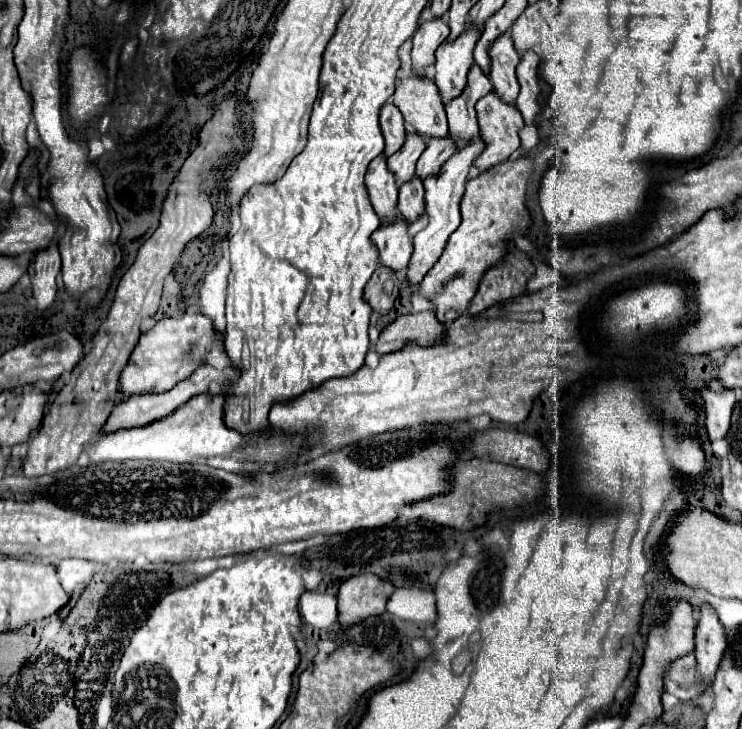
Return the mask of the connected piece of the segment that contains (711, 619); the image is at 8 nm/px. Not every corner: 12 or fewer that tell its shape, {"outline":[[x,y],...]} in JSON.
{"outline":[[710,604],[696,628],[698,672],[710,684],[726,648],[726,632]]}

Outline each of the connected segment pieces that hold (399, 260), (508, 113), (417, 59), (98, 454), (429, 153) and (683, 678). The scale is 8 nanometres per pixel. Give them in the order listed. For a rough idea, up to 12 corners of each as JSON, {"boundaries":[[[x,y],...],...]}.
{"boundaries":[[[402,216],[380,226],[372,242],[384,268],[400,272],[412,256]],[[494,92],[478,100],[486,172],[518,150],[524,120]],[[432,18],[412,38],[412,74],[424,78],[450,28]],[[194,396],[144,428],[100,436],[94,464],[192,462],[244,444],[224,396]],[[430,138],[422,152],[416,174],[436,176],[454,154],[454,142]],[[694,654],[680,656],[664,674],[664,692],[678,700],[702,694]]]}

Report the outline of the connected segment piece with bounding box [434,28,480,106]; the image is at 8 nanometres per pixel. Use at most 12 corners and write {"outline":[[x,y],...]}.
{"outline":[[468,28],[436,52],[434,82],[444,106],[466,88],[480,38]]}

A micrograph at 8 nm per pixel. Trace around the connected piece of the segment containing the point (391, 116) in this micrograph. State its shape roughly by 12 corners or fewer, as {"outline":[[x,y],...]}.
{"outline":[[388,102],[380,112],[386,140],[384,156],[392,156],[406,140],[404,118]]}

